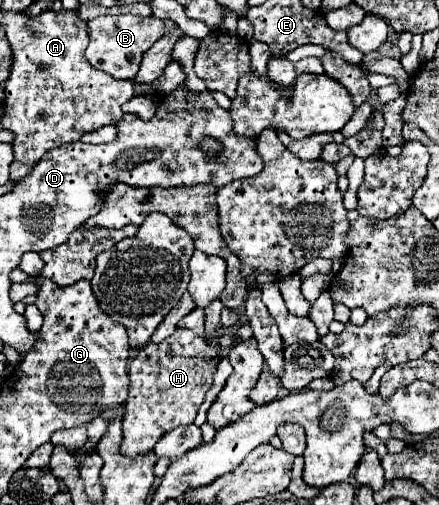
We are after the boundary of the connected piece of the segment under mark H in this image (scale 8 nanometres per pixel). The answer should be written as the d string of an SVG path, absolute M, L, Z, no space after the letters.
M177 329L163 343L147 343L137 351L135 361L129 361L129 397L125 403L123 443L125 457L137 457L151 451L155 443L179 425L193 423L207 389L213 383L213 373L221 361L221 353L205 339L187 329Z

